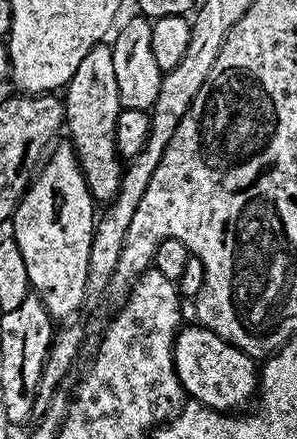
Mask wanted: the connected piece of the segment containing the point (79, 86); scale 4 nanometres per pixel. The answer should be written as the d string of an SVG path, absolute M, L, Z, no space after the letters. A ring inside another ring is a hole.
M110 45L89 48L85 60L77 64L77 72L65 87L65 130L71 133L69 145L87 182L87 188L96 203L106 204L117 192L121 159L115 150L115 125L121 109L117 92L117 76L113 73L113 52Z

